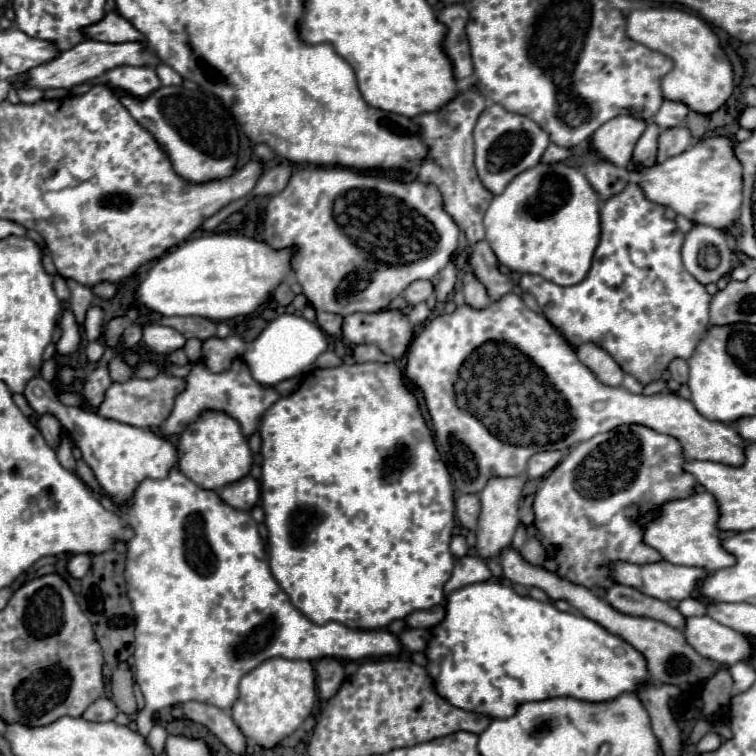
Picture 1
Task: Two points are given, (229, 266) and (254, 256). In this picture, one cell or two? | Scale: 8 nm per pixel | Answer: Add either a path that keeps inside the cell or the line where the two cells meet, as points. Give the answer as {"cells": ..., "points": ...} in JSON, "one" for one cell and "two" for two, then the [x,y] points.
{"cells":"one","points":[[239,245]]}

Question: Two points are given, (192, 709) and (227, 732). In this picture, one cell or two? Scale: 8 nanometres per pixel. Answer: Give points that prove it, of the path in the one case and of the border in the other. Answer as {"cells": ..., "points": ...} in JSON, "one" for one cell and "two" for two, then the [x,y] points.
{"cells":"one","points":[[210,724]]}

